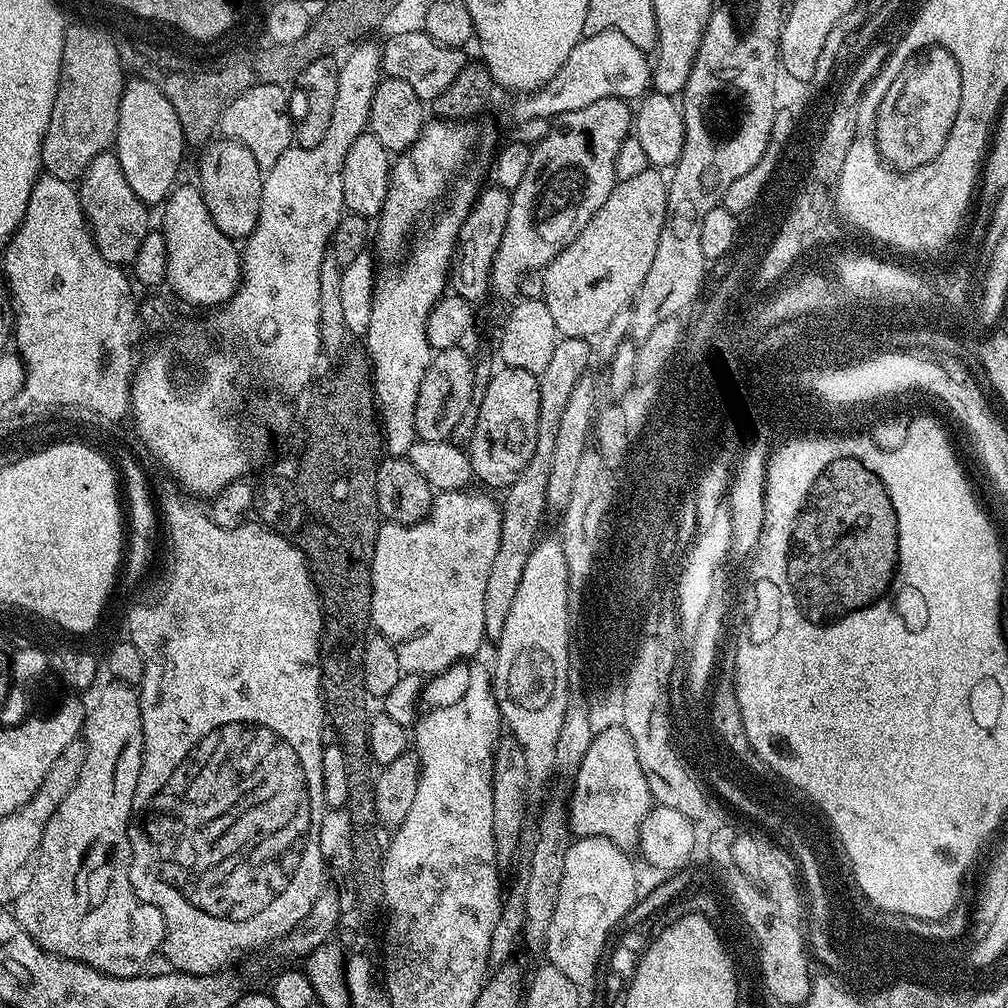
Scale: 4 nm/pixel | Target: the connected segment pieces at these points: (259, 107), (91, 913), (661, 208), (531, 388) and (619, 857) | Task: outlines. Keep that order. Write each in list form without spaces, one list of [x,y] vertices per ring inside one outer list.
[[[254,83],[220,113],[219,135],[246,146],[246,150],[254,154],[254,162],[258,162],[261,170],[272,168],[285,150],[293,147],[294,117],[288,113],[288,91],[282,84]]]
[[[108,682],[97,694],[96,705],[87,709],[82,737],[87,744],[86,760],[74,788],[46,824],[32,879],[14,903],[14,915],[42,950],[89,964],[107,976],[139,976],[164,943],[162,910],[140,901],[128,873],[132,857],[128,819],[134,816],[134,790],[144,761],[139,691],[131,684]]]
[[[649,170],[636,175],[634,178],[626,178],[619,181],[616,189],[610,194],[608,201],[600,207],[598,214],[594,214],[594,218],[585,226],[582,234],[578,234],[578,238],[574,238],[574,242],[570,242],[570,246],[566,246],[566,250],[562,250],[562,254],[554,257],[542,270],[544,282],[542,299],[546,310],[550,310],[550,314],[554,317],[554,326],[561,337],[582,340],[599,337],[600,333],[606,330],[606,326],[610,326],[610,321],[613,320],[614,314],[625,311],[629,307],[630,301],[635,297],[636,291],[642,286],[642,282],[646,282],[646,274],[650,270],[650,262],[654,262],[654,250],[658,250],[658,238],[664,229],[664,217],[668,214],[668,186],[665,177],[662,178],[660,176],[663,175],[659,171]]]
[[[500,366],[493,371],[482,394],[482,406],[478,406],[478,422],[474,422],[474,434],[466,442],[466,453],[472,464],[473,477],[489,484],[484,485],[489,489],[507,490],[530,462],[530,454],[534,454],[534,442],[538,442],[537,377],[534,372]]]
[[[594,836],[573,839],[566,850],[566,867],[562,869],[562,887],[558,889],[558,906],[554,906],[554,918],[550,922],[550,934],[546,938],[543,951],[548,952],[547,963],[562,970],[570,982],[585,986],[596,976],[600,955],[605,955],[609,947],[608,935],[623,921],[624,915],[636,905],[636,864],[629,853],[609,840],[597,840]]]

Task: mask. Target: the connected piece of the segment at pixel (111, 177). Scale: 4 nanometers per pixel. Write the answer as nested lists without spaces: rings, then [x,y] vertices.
[[[115,151],[98,154],[98,158],[90,162],[78,181],[78,191],[84,219],[102,258],[111,264],[131,265],[138,250],[144,246],[140,236],[145,239],[150,231],[149,209],[138,198],[138,194],[130,190],[130,182],[126,182],[126,174],[122,174],[122,162],[118,162]]]

